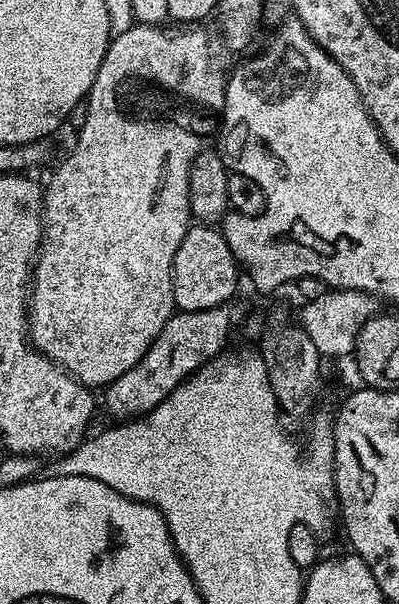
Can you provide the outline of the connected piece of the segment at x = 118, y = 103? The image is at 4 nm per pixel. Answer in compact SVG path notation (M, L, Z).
M135 23L125 33L114 36L107 46L101 69L93 81L86 97L87 116L85 125L78 128L79 140L67 155L67 160L55 171L51 184L46 184L43 196L43 241L41 250L33 264L33 282L29 287L29 338L35 348L63 368L68 375L92 389L106 389L123 373L136 365L146 351L157 340L165 327L165 321L175 314L177 308L173 297L171 270L177 257L177 245L185 237L187 228L192 226L191 202L189 201L189 169L193 161L205 150L203 139L216 134L223 117L225 71L215 60L211 39L203 25L152 25Z

